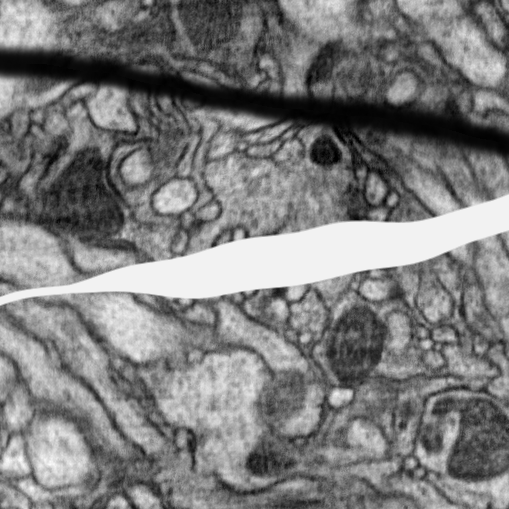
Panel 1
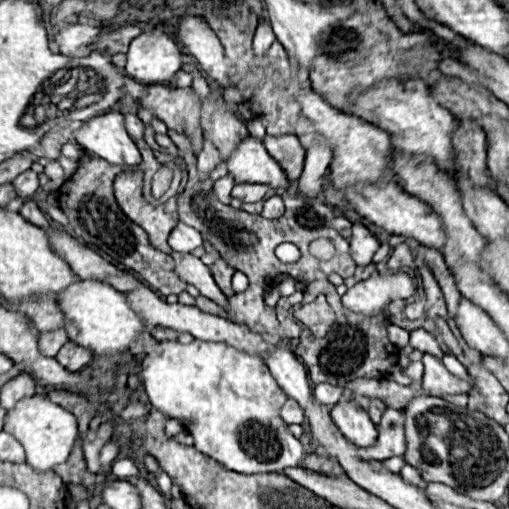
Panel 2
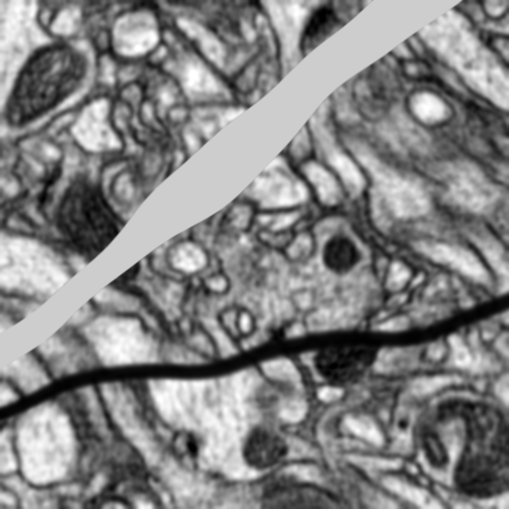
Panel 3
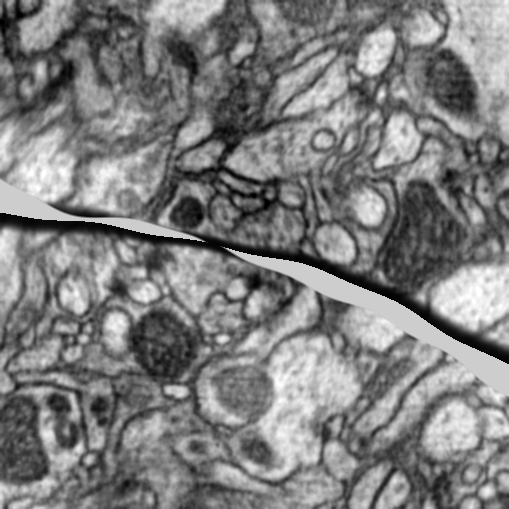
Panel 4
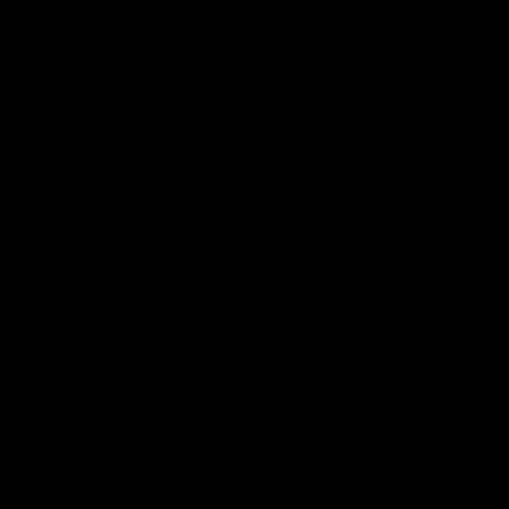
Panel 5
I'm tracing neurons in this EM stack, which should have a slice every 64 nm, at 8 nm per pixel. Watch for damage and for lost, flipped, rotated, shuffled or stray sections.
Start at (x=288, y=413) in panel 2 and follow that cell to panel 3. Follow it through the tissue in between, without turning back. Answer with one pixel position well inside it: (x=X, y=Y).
(x=290, y=409)

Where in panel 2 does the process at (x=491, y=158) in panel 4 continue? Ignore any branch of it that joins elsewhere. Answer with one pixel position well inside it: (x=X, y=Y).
(x=8, y=170)

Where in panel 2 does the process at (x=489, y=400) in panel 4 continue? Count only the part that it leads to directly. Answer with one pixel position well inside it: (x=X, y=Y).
(x=21, y=386)

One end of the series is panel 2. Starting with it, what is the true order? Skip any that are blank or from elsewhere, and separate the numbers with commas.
2, 3, 1, 4

